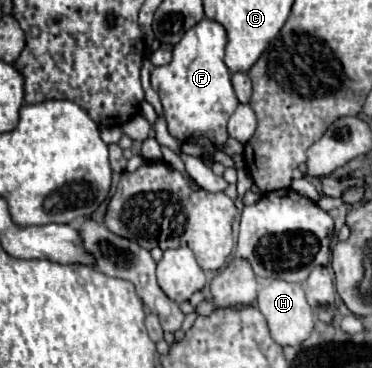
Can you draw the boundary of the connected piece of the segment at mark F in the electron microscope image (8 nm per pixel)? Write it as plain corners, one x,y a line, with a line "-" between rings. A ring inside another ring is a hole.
202,19
174,45
172,61
168,65
154,67
152,71
152,89
160,95
170,135
186,143
200,145
204,149
202,159
208,167
214,165
214,153
226,143
226,123
240,105
230,83
230,71
224,65
226,43
224,27
216,21

